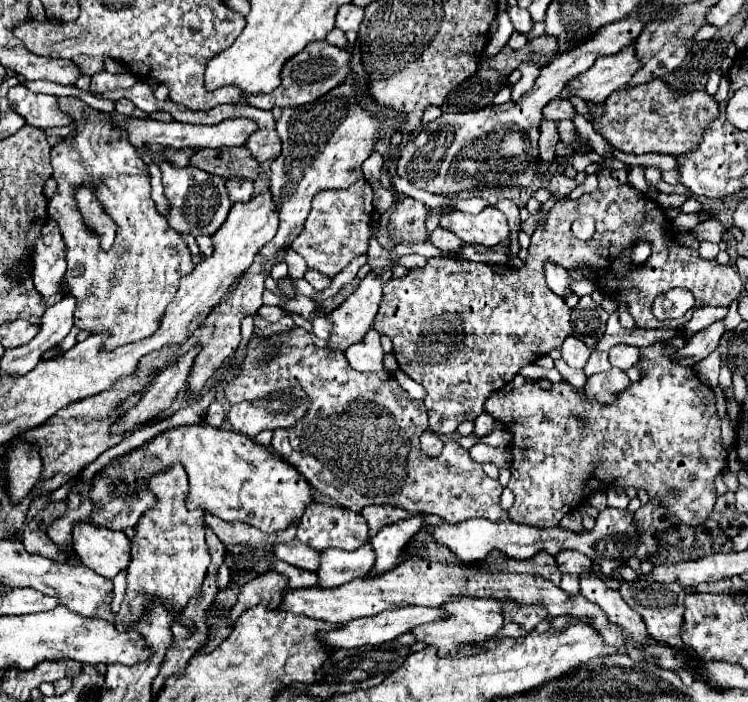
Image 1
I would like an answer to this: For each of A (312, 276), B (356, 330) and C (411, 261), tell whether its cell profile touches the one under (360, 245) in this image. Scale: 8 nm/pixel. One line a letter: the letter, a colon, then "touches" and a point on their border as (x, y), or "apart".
A: touches (321, 272)
B: apart
C: apart

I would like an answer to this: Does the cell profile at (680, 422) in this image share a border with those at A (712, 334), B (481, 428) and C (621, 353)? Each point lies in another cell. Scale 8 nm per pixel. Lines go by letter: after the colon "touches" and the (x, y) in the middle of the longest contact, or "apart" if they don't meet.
A: touches (680, 362)
B: touches (491, 416)
C: touches (639, 357)

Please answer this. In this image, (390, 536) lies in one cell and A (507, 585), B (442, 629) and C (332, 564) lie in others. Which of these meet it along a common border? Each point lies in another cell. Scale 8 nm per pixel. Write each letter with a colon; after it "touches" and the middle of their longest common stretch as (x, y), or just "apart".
A: touches (383, 573)
B: apart
C: touches (373, 557)

